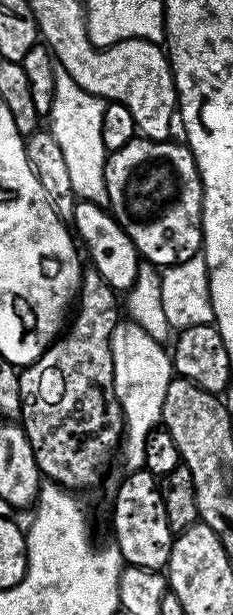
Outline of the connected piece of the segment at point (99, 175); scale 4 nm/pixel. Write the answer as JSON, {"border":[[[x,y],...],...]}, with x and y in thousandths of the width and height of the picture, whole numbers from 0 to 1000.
{"border":[[[236,109],[236,153],[202,179],[202,213],[236,224],[236,231],[253,231],[253,244],[270,244],[318,320],[438,335],[464,333],[468,328],[451,294],[451,176],[459,164],[356,146],[356,140],[339,140],[339,133],[322,133],[322,127],[288,120],[288,114]]]}

